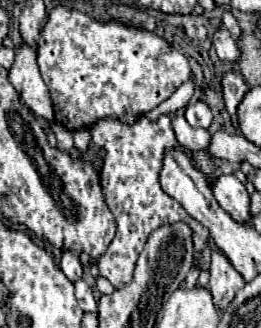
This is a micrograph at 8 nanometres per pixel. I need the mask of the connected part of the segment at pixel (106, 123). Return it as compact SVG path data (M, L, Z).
M162 115L158 117L156 121L150 121L146 117L140 117L136 123L128 125L124 121L118 121L118 119L100 119L94 123L92 127L92 141L96 145L102 145L106 155L104 155L104 165L102 165L102 171L100 171L100 185L102 185L102 191L104 191L104 197L106 197L106 205L110 207L116 223L118 223L118 229L116 229L116 237L112 239L110 247L106 249L106 253L98 259L98 269L100 269L100 275L106 277L116 289L124 287L130 283L132 279L132 273L134 273L134 259L138 259L140 251L144 249L144 243L148 239L148 235L158 229L160 225L166 225L166 223L176 223L176 221L186 221L192 231L194 231L194 249L196 249L196 255L194 255L194 263L198 269L208 269L210 267L210 243L208 243L208 229L204 229L198 221L194 221L190 215L186 215L186 211L172 199L168 197L162 189L160 189L160 183L158 183L158 173L160 173L160 167L162 167L162 153L164 149L170 149L170 147L180 147L180 143L176 141L174 137L174 131L170 127L170 117L168 115Z

